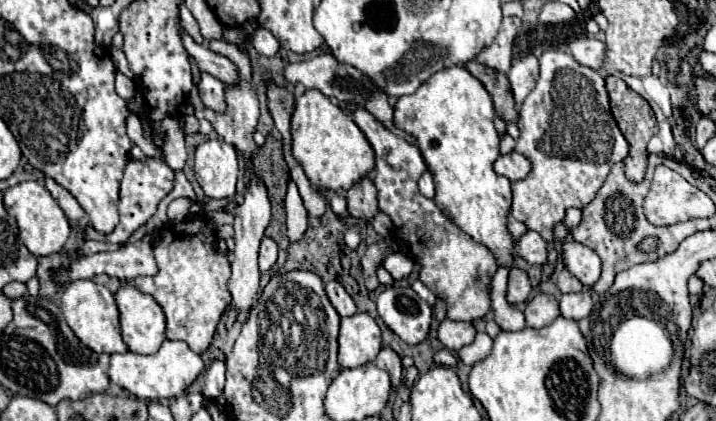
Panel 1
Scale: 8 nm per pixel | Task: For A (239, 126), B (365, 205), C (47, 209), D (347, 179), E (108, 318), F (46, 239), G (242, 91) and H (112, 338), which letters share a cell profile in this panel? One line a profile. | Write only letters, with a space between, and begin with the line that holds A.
A G
B
C F
D
E H

